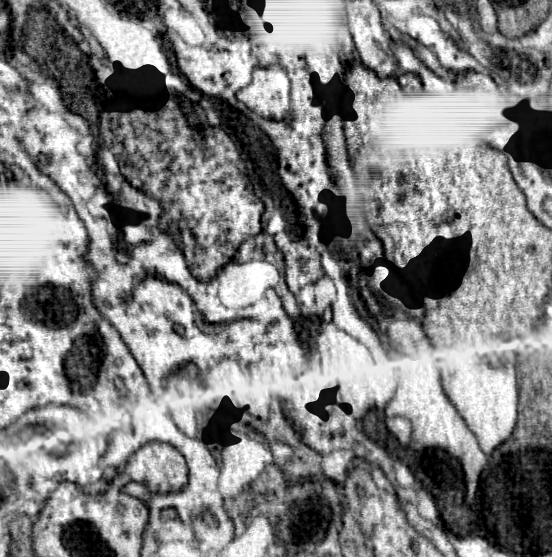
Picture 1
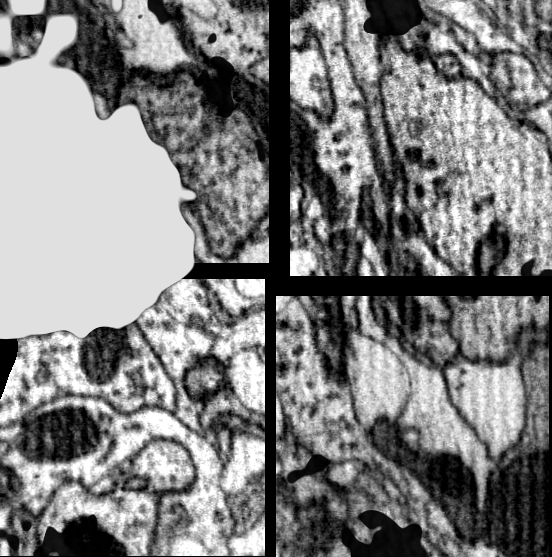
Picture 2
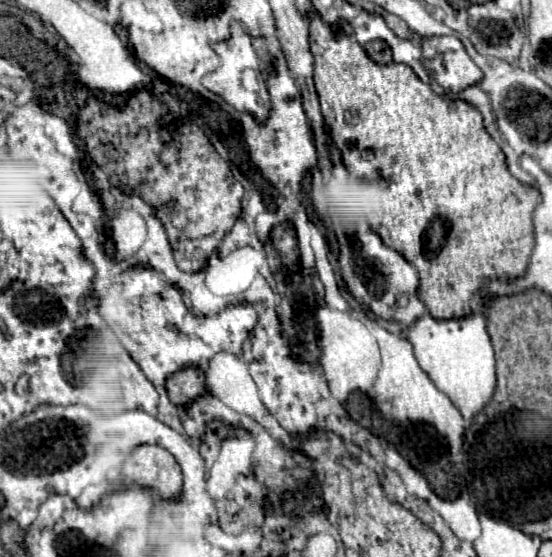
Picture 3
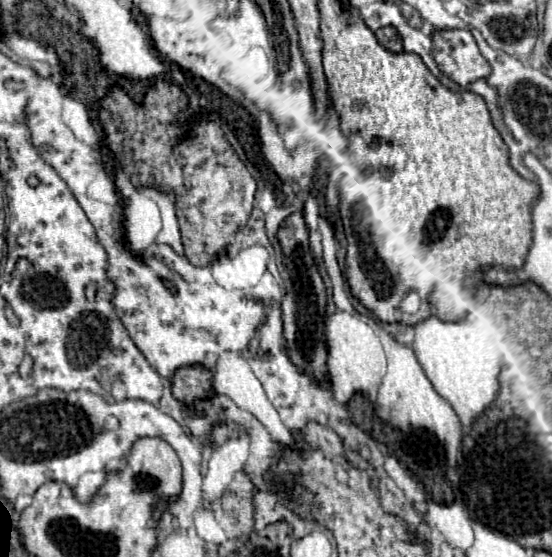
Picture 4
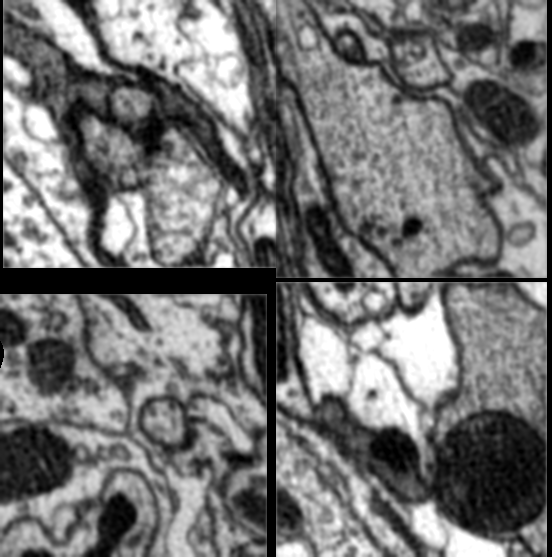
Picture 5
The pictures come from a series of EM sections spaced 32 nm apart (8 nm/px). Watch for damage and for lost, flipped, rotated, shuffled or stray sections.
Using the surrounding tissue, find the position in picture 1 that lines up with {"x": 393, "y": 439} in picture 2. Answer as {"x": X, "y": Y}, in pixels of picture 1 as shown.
{"x": 383, "y": 429}

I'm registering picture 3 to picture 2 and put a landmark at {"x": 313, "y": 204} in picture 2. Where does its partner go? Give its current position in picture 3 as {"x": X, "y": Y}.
{"x": 254, "y": 201}

